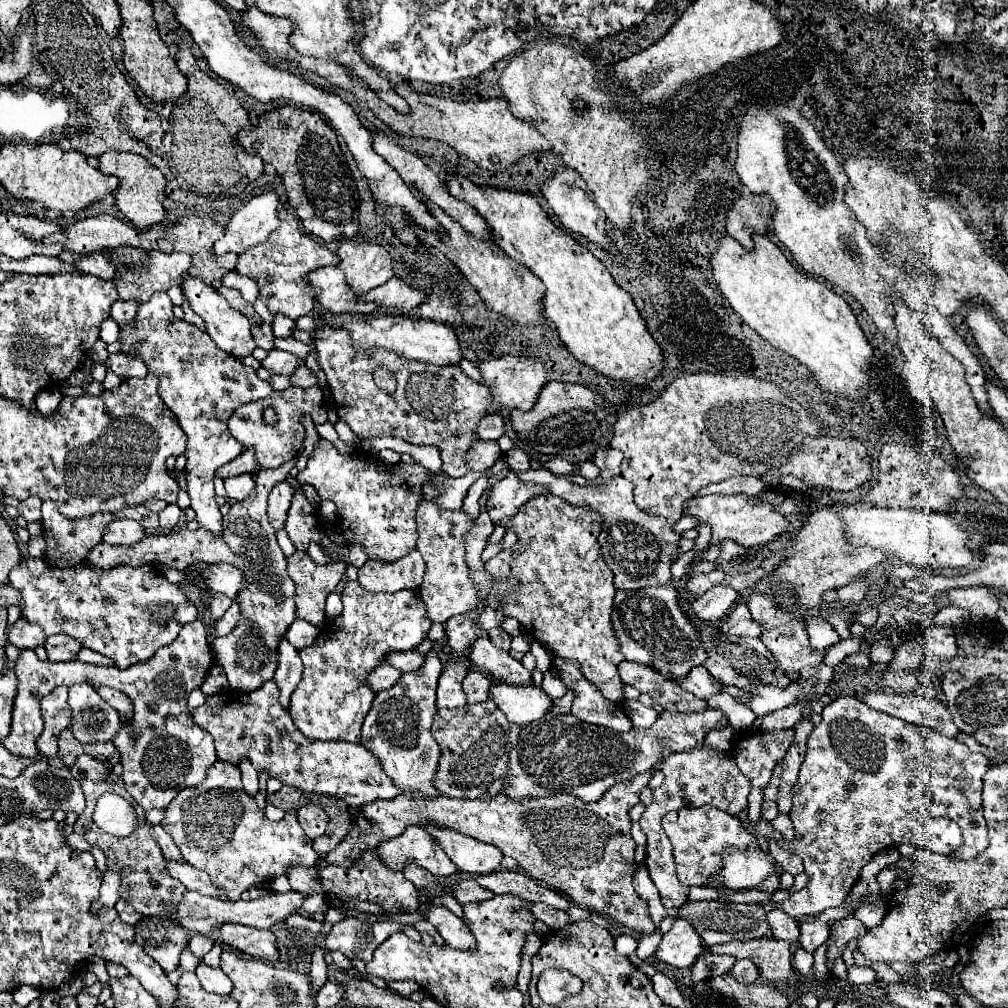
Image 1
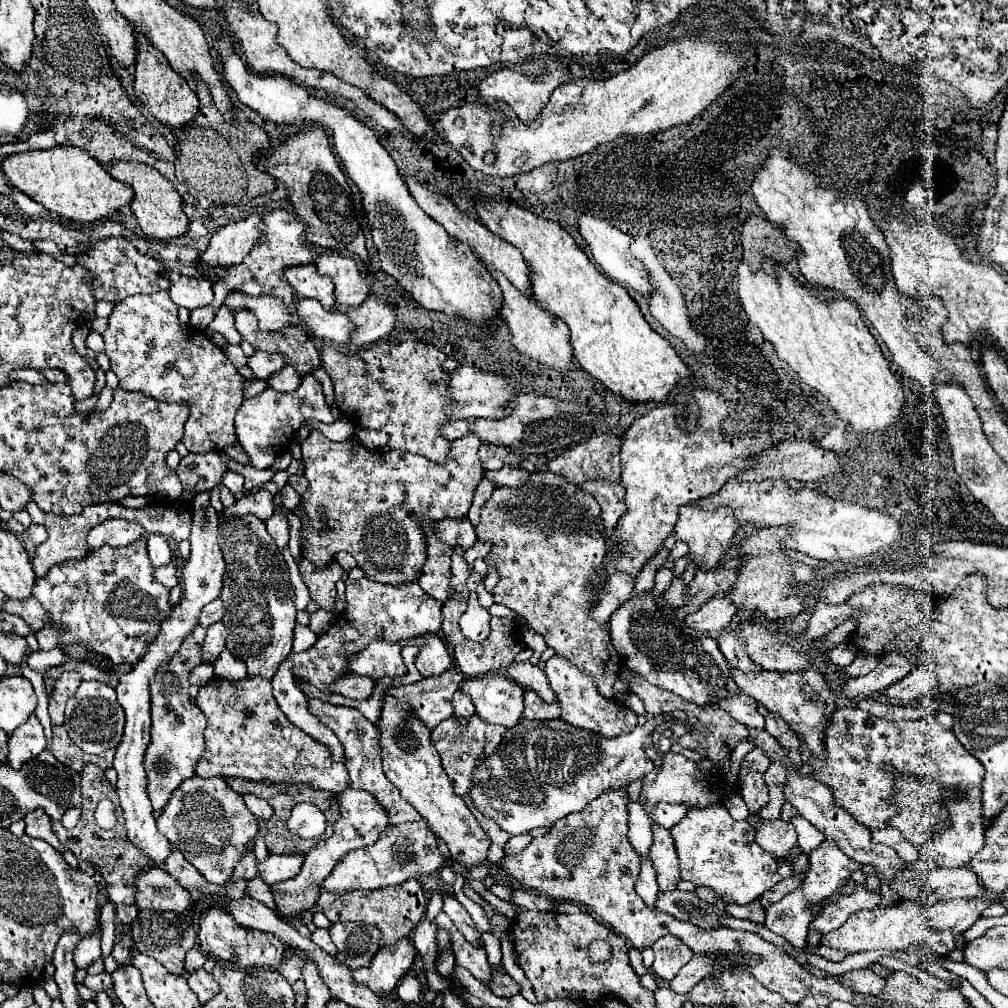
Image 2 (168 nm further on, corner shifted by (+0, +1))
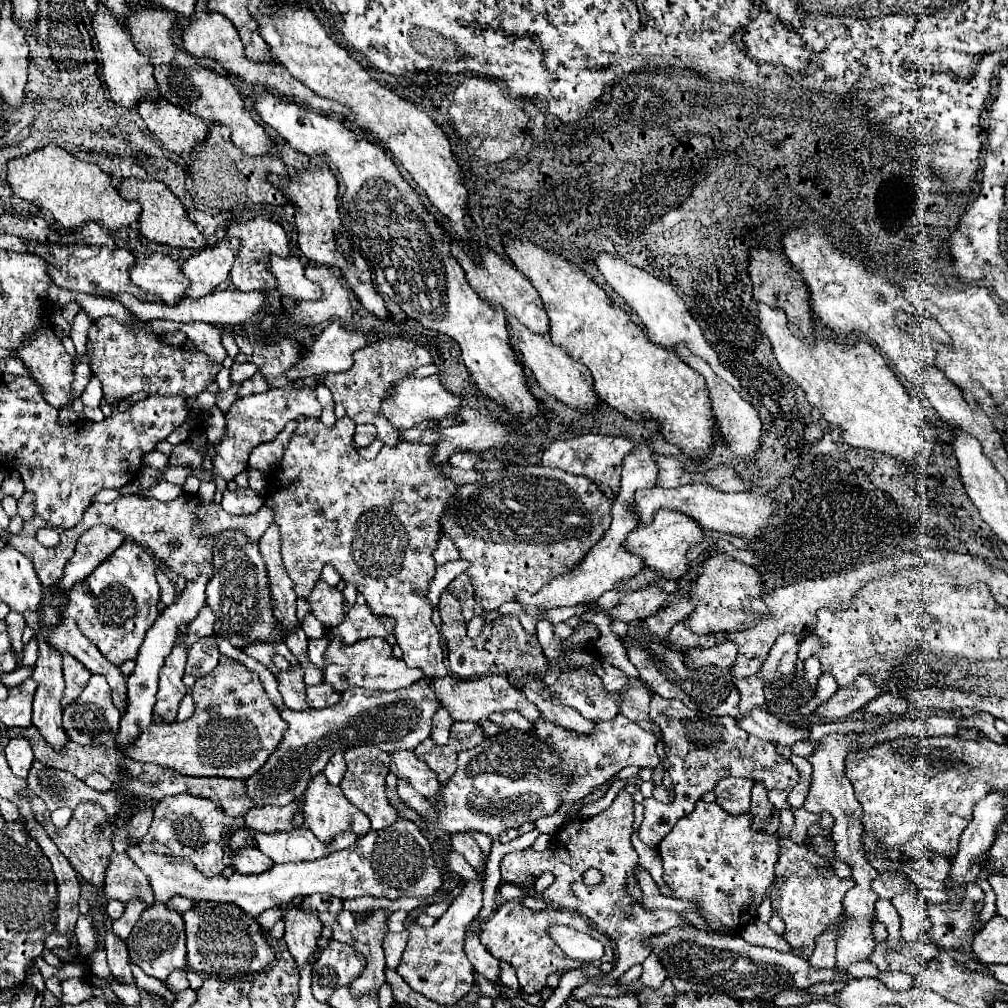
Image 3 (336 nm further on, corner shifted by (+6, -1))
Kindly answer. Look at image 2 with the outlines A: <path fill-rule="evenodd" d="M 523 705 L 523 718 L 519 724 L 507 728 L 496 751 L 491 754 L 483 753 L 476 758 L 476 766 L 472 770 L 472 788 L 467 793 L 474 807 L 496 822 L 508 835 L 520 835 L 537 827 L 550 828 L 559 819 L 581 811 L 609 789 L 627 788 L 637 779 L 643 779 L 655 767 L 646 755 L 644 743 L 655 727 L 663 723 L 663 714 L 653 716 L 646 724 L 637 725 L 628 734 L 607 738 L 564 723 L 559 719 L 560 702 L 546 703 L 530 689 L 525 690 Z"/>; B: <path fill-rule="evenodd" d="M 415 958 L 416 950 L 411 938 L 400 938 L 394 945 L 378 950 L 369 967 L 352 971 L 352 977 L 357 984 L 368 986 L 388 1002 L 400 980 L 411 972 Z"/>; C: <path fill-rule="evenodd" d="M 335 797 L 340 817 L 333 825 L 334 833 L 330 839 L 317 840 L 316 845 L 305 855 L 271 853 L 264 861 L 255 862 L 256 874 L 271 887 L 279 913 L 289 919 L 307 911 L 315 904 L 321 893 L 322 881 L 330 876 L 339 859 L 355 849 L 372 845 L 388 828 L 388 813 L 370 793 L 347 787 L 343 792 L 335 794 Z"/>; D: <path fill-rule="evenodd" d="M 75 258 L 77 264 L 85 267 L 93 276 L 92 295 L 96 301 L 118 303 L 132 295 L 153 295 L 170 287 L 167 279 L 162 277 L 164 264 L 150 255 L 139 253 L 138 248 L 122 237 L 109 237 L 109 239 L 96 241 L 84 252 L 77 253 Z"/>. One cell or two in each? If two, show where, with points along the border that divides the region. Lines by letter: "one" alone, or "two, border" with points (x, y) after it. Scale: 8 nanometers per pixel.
A: two, border (522, 718), (540, 719), (558, 719)
B: one
C: two, border (304, 855), (301, 867), (293, 877), (280, 880), (270, 886)
D: one

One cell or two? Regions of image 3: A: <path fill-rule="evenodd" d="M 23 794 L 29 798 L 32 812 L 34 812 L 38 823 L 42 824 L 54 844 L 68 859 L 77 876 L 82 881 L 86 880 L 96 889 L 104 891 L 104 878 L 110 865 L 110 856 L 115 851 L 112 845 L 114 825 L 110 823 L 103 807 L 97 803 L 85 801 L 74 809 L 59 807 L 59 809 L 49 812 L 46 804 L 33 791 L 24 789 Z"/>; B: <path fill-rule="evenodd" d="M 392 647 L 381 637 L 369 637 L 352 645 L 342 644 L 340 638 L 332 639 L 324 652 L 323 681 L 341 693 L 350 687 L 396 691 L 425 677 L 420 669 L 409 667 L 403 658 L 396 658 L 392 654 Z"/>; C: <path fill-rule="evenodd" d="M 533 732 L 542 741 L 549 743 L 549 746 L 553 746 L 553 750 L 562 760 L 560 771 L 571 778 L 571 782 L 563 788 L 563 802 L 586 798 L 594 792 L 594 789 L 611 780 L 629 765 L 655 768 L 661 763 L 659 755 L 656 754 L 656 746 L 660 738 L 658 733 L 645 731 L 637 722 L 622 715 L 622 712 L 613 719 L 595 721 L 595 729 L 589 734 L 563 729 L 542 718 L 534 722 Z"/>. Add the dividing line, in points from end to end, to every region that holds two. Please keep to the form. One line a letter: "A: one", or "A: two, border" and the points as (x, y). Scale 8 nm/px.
A: two, border (73, 809), (69, 821), (62, 828), (58, 828), (50, 821), (50, 812)
B: one
C: one

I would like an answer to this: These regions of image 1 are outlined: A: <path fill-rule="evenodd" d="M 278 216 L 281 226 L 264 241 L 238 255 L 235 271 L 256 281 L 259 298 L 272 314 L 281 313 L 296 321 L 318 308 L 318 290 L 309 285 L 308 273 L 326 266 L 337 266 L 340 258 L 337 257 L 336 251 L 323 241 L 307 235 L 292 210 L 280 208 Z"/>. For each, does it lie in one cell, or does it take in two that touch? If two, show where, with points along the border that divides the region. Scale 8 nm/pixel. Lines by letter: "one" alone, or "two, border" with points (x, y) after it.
A: one

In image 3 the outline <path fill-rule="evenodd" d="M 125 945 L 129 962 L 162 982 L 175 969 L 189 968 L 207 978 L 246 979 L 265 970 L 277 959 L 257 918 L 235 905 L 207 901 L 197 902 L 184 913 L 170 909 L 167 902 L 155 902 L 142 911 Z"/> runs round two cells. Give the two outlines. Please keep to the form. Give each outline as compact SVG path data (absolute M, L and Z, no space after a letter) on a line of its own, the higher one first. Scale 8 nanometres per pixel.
M199 901L181 914L186 931L187 965L207 978L250 978L277 959L257 918L247 915L235 905Z
M155 902L155 905L151 905L142 911L133 931L125 942L129 953L129 962L140 967L146 975L165 982L165 979L175 969L189 969L185 933L182 914L175 909L170 909L167 902Z

